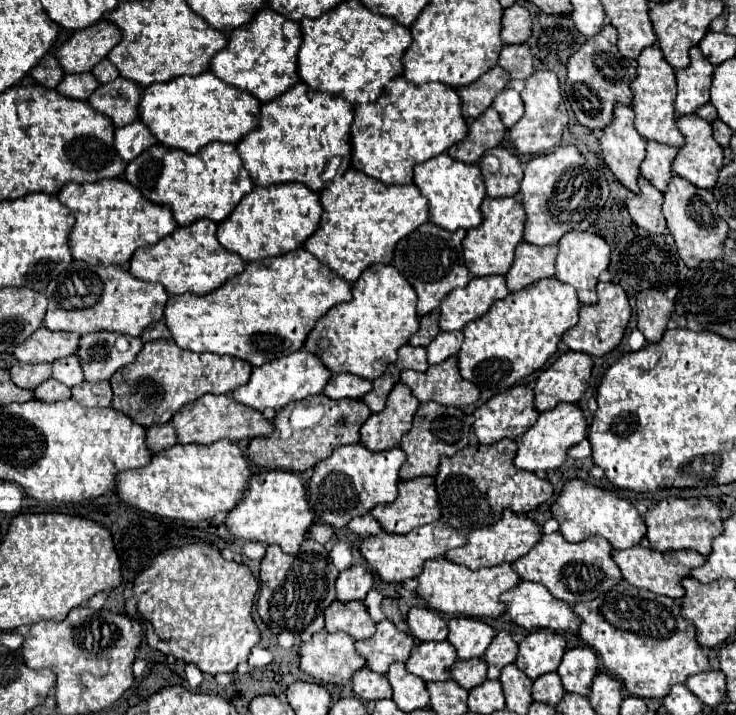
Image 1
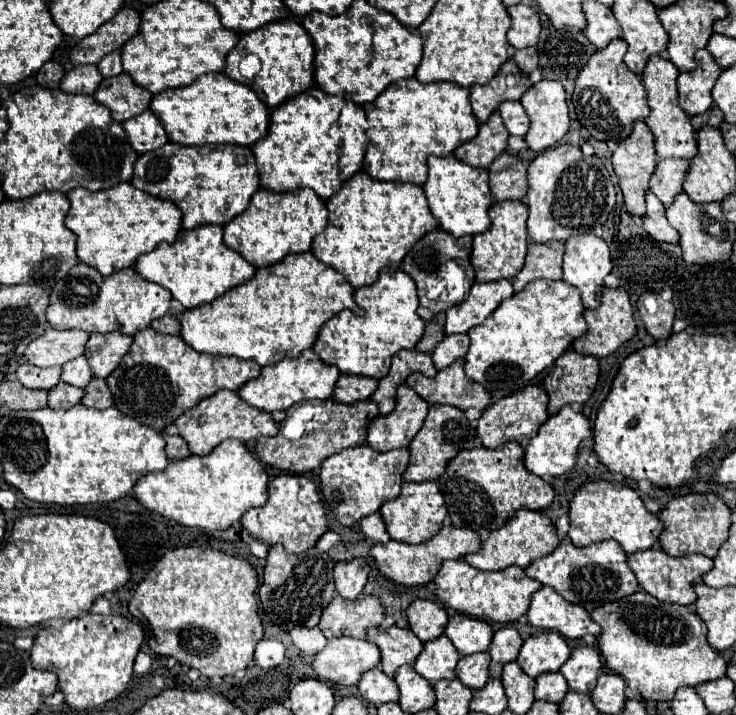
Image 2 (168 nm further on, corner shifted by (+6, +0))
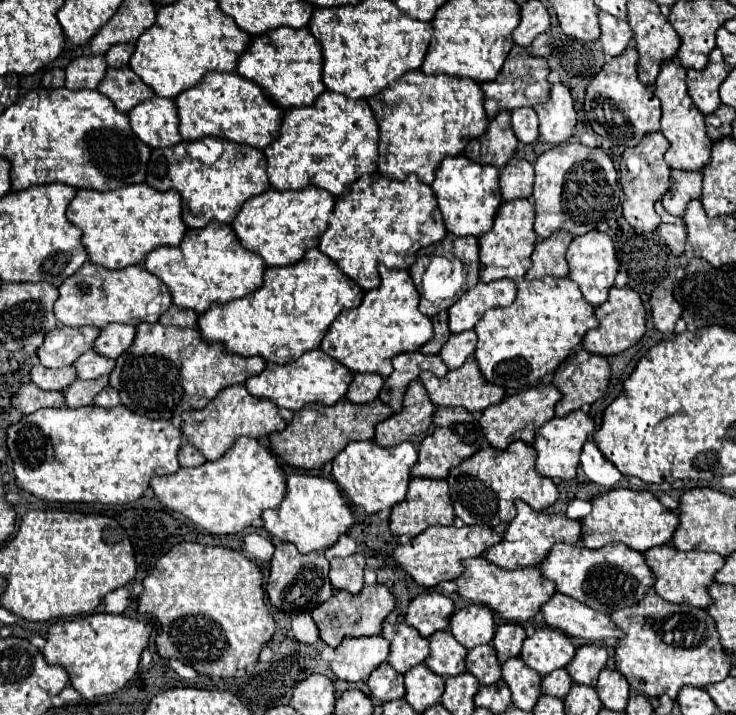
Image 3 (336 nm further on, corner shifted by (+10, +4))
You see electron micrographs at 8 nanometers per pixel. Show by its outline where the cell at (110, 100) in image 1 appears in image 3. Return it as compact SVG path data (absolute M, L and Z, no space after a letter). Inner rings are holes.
M129 66L109 68L97 90L125 114L137 104L153 98L153 90Z

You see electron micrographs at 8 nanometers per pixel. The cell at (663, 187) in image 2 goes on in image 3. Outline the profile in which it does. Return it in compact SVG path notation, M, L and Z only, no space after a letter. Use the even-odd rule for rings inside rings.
M671 170L669 194L661 198L663 208L673 216L683 216L689 200L701 196L701 174L687 170Z

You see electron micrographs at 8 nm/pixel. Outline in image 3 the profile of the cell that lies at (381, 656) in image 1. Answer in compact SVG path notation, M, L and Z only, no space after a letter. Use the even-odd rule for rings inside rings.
M397 622L397 624L383 624L381 636L389 640L391 652L389 652L389 664L405 674L409 668L421 664L429 654L429 642L423 638L413 626Z

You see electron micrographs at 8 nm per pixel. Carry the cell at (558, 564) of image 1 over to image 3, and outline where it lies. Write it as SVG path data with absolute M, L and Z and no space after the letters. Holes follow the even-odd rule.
M557 544L537 568L545 578L555 582L557 592L571 596L591 606L593 610L599 610L605 614L619 610L623 606L631 606L633 602L639 602L647 594L647 590L653 586L653 574L647 568L641 552L635 552L625 544L609 544L599 550L589 550L585 546Z

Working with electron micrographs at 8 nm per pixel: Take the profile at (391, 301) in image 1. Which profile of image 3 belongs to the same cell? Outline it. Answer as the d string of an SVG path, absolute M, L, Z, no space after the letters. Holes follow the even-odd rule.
M379 268L381 284L365 292L361 306L343 310L321 340L321 350L347 366L351 372L377 372L387 378L393 372L391 358L401 352L415 352L433 336L431 320L419 312L419 292L407 270Z

